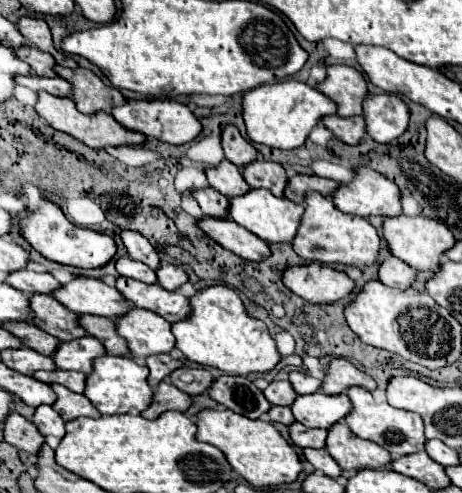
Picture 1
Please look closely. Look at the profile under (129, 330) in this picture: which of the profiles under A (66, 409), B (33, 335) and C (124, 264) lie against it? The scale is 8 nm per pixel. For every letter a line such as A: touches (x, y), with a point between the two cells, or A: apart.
A: apart
B: apart
C: apart

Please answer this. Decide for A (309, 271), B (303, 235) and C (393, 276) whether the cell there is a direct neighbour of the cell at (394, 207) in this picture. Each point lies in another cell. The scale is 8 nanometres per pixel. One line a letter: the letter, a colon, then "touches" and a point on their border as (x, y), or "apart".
A: apart
B: touches (345, 212)
C: apart

